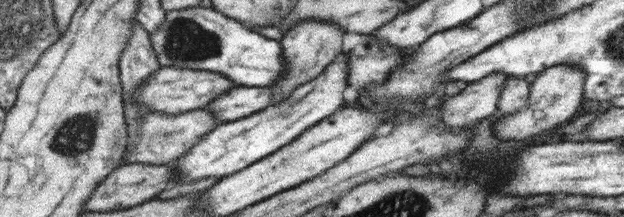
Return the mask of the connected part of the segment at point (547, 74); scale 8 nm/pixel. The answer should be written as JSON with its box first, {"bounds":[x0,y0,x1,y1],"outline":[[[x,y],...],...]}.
{"bounds":[493,66,586,140],"outline":[[[551,66],[540,71],[529,86],[528,103],[509,116],[503,115],[493,126],[496,137],[503,140],[522,140],[534,135],[544,135],[555,129],[559,123],[567,121],[581,105],[581,85],[586,73],[577,66]]]}

